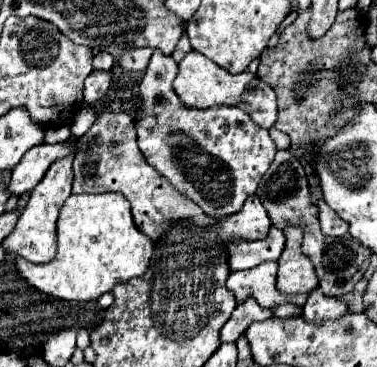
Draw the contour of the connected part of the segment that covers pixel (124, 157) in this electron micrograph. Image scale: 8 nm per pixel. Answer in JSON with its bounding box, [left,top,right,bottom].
[73,112,213,242]

